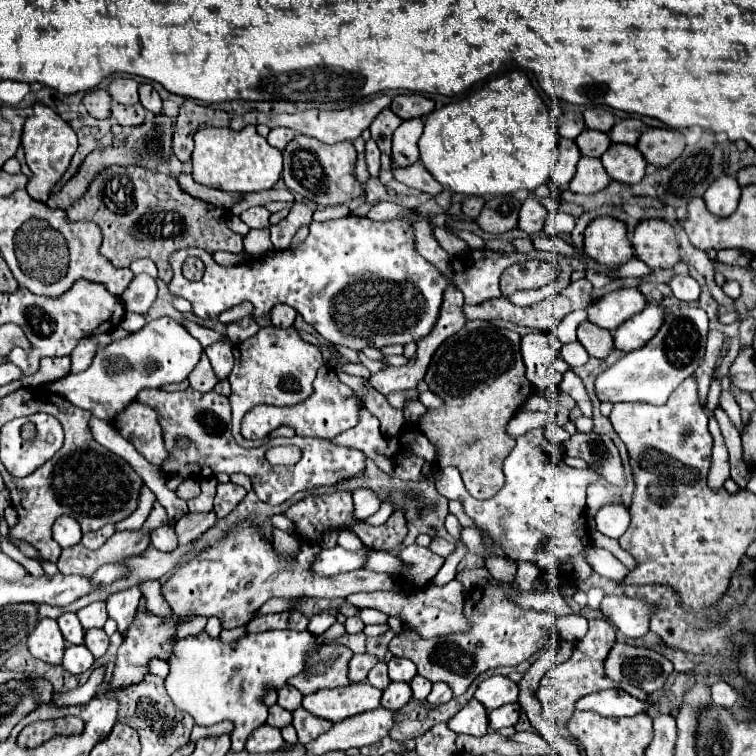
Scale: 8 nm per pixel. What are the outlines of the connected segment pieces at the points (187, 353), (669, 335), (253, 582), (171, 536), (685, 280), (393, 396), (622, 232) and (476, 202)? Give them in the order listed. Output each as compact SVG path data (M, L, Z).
M160 317L146 323L140 331L128 333L126 337L100 347L86 371L54 381L48 389L102 421L112 423L112 419L120 415L142 389L160 389L162 385L184 381L196 367L202 351L204 349L198 339L194 339L178 321Z
M682 305L668 311L660 331L642 349L626 353L616 365L606 369L596 379L596 393L600 401L612 401L612 403L642 401L652 405L664 403L670 397L670 393L698 369L704 357L706 335L708 335L708 315L704 309Z
M248 523L238 525L236 531L228 533L218 545L206 549L192 561L188 561L184 567L180 567L166 583L164 583L164 597L170 603L174 617L194 617L194 615L204 615L204 617L220 617L224 629L234 629L238 625L246 625L254 611L260 609L270 597L348 597L358 591L404 591L404 583L390 573L376 573L376 571L366 571L366 569L356 569L348 573L340 573L336 577L312 577L308 573L308 561L320 553L318 545L302 545L294 561L284 561L278 557L278 553L272 549L272 545Z
M158 527L156 531L152 531L150 537L152 537L152 545L154 545L158 551L172 551L172 549L178 547L174 529L162 529L162 527Z
M674 275L670 281L670 289L680 301L688 301L688 303L698 301L700 295L700 285L690 275Z
M408 389L408 391L400 391L400 393L390 393L390 395L388 395L388 403L397 409L403 409L405 403L416 399L418 395L420 395L418 389Z
M596 217L584 231L584 253L604 267L626 263L634 255L626 223L614 217Z
M466 197L462 203L462 211L472 219L478 217L482 207L484 207L484 197Z

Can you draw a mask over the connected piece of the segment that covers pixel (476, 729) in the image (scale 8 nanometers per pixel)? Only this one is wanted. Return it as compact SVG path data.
M470 699L450 721L448 727L454 733L466 733L466 735L486 735L488 733L488 711L484 705L476 699Z

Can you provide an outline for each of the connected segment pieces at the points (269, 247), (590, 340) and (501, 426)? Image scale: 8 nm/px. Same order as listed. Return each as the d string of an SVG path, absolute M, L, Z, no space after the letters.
M252 229L244 237L244 249L252 257L260 257L264 253L272 253L274 245L270 243L270 231L268 229Z
M584 321L578 325L578 341L592 357L598 357L598 359L608 357L608 353L614 349L612 333L590 321Z
M480 319L468 321L468 325L460 333L452 335L438 347L438 351L430 361L424 381L430 387L430 391L442 397L446 403L438 411L428 411L418 421L420 431L438 449L438 465L458 467L470 495L494 497L494 493L504 485L502 463L516 443L516 439L508 435L506 425L532 395L532 383L524 377L524 363L520 357L520 335L508 329L500 329L490 321L480 321Z

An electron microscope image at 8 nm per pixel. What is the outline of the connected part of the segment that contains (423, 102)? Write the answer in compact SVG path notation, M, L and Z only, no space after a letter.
M412 93L412 95L398 95L392 99L390 109L400 117L400 119L412 119L412 117L424 117L434 109L434 101Z

